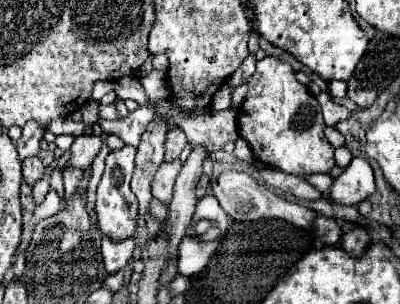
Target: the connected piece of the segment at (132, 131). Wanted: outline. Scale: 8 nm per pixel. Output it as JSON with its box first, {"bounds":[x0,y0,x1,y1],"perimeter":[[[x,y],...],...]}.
{"bounds":[97,106,158,146],"perimeter":[[[140,106],[134,112],[130,112],[126,118],[122,120],[105,120],[98,118],[97,122],[104,132],[116,134],[120,136],[126,144],[130,146],[138,146],[140,136],[144,132],[144,128],[148,126],[150,118],[154,118],[158,114],[156,106]]]}

